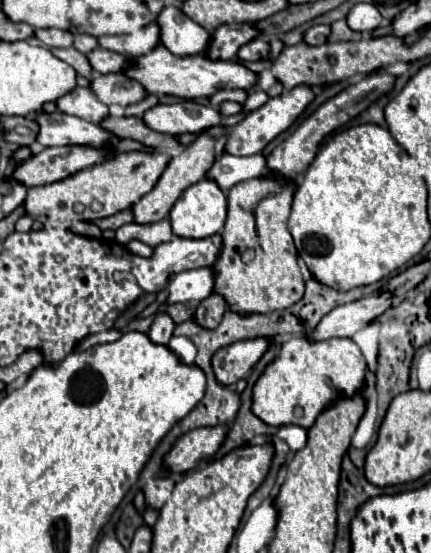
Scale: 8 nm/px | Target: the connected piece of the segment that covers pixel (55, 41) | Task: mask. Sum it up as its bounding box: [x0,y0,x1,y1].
[35,28,73,48]

